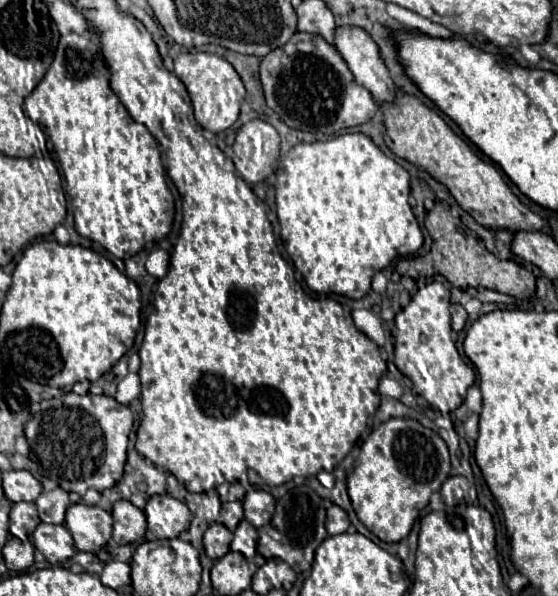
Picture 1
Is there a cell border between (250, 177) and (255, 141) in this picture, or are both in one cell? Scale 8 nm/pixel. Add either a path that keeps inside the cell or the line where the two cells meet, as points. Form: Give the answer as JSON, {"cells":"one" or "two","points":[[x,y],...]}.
{"cells":"one","points":[[259,167]]}

